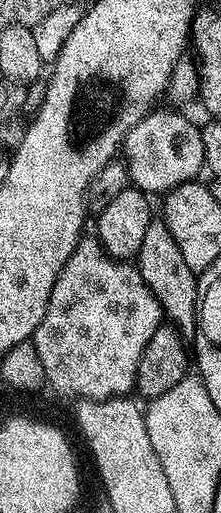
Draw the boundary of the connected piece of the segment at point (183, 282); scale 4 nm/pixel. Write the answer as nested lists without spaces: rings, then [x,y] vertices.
[[[154,221],[147,225],[147,234],[143,237],[143,245],[135,260],[151,293],[159,301],[164,318],[181,332],[182,336],[196,332],[199,327],[199,287],[197,291],[198,272],[183,261],[183,253],[179,253],[179,245],[175,245],[175,237],[167,229],[164,221]]]

